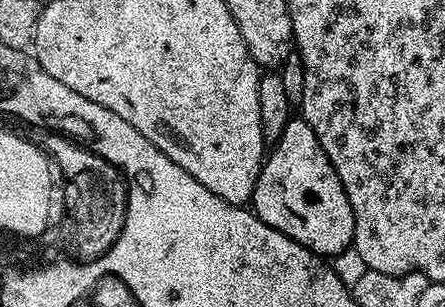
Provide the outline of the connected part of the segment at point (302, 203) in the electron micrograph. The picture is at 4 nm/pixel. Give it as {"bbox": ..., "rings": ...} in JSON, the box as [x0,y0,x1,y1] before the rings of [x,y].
{"bbox":[250,116,354,259],"rings":[[[293,116],[286,123],[280,140],[265,156],[250,205],[262,223],[282,231],[311,253],[318,253],[325,259],[333,259],[352,245],[354,211],[350,199],[326,151],[322,151],[318,135],[314,135],[303,116]]]}

